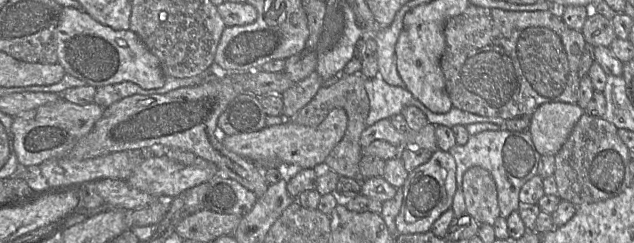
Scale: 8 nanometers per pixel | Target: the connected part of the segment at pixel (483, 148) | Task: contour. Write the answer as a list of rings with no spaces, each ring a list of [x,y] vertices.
[[[484,131],[470,135],[465,145],[455,145],[448,151],[456,161],[456,188],[462,188],[464,173],[471,167],[486,169],[493,177],[498,195],[500,216],[507,218],[513,211],[518,211],[521,204],[519,192],[522,186],[538,175],[541,155],[537,152],[528,132]]]

